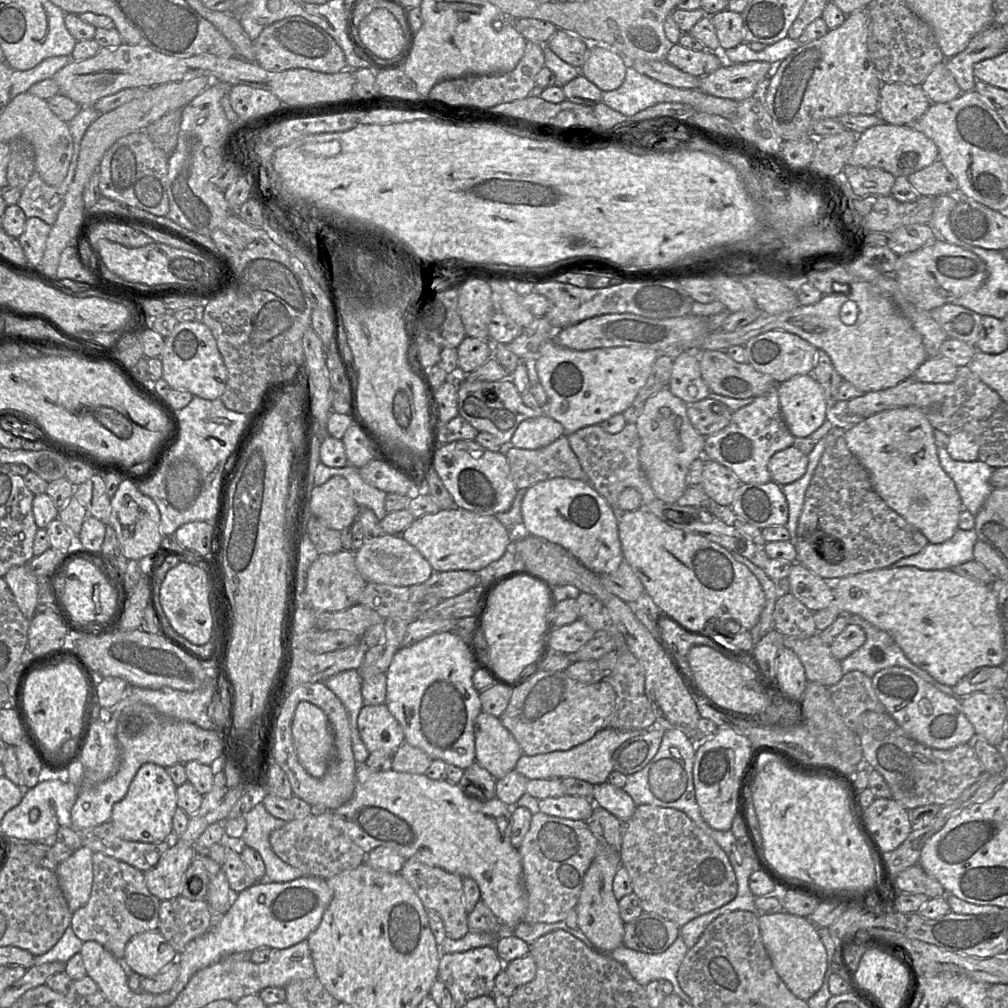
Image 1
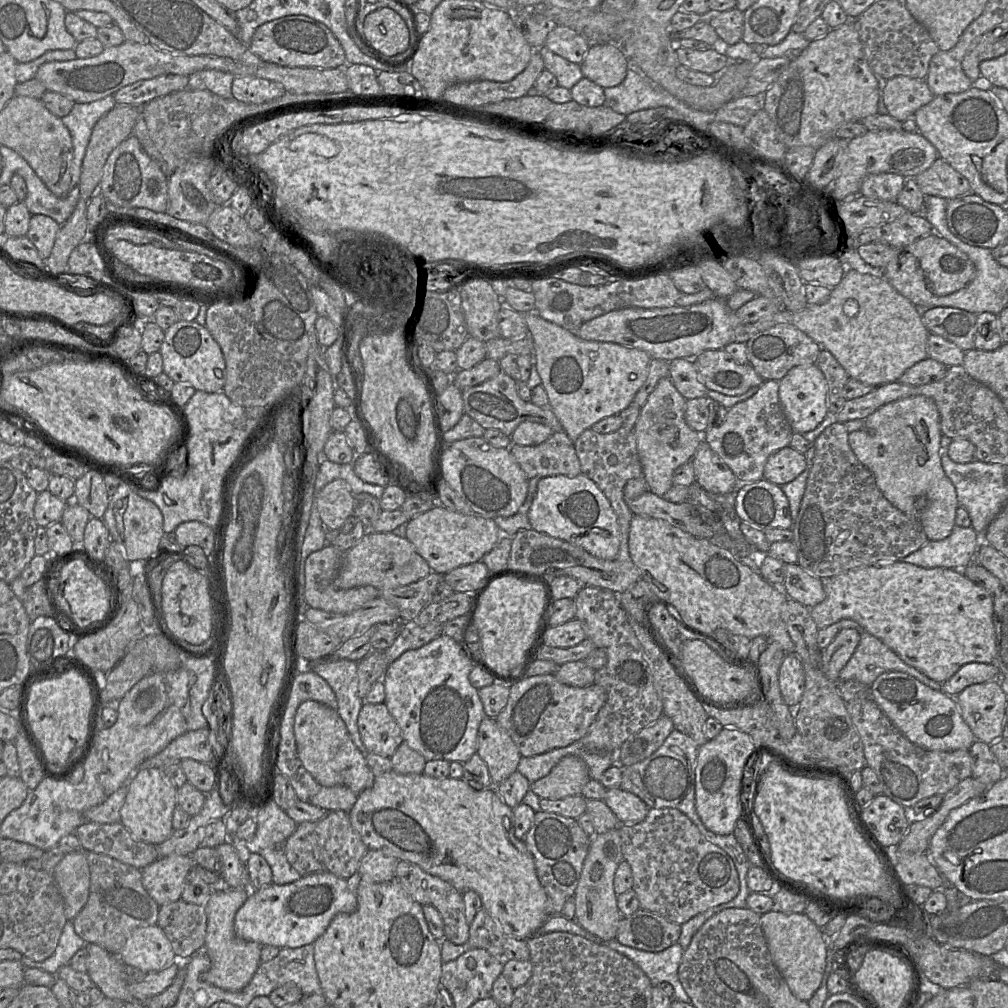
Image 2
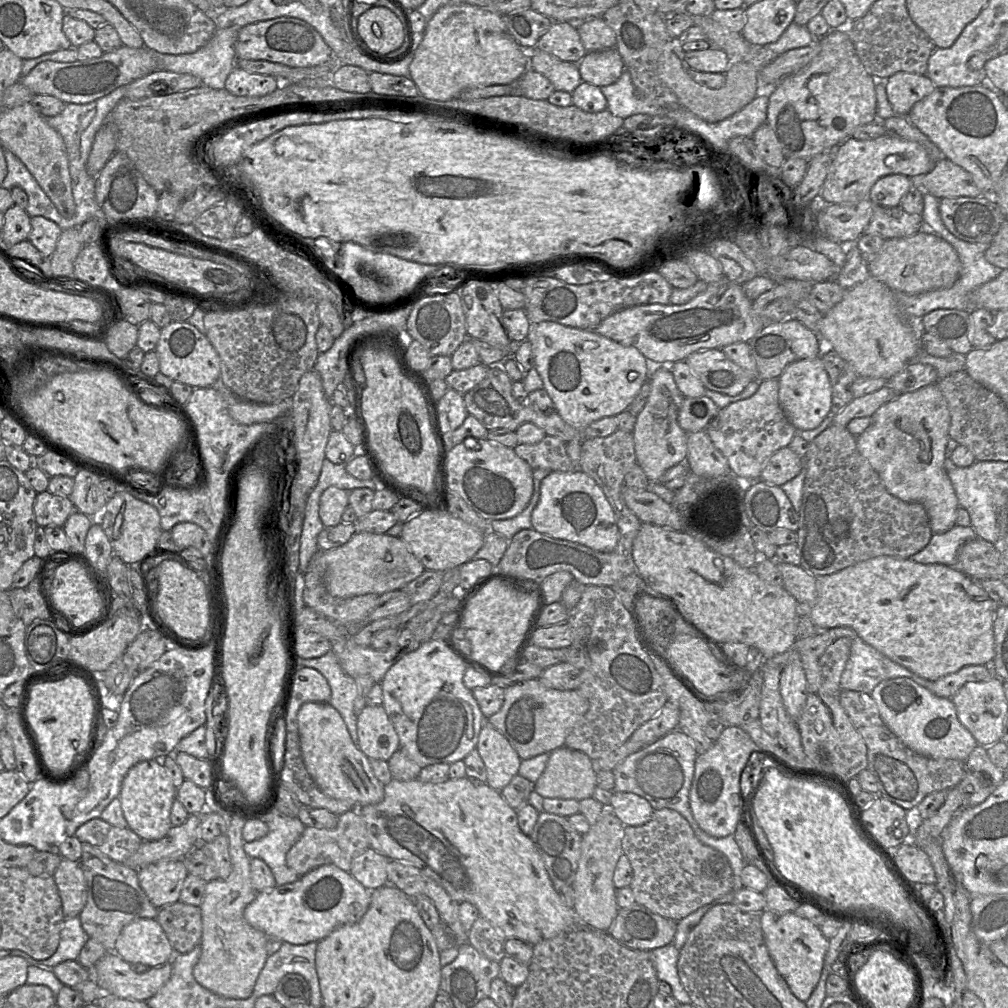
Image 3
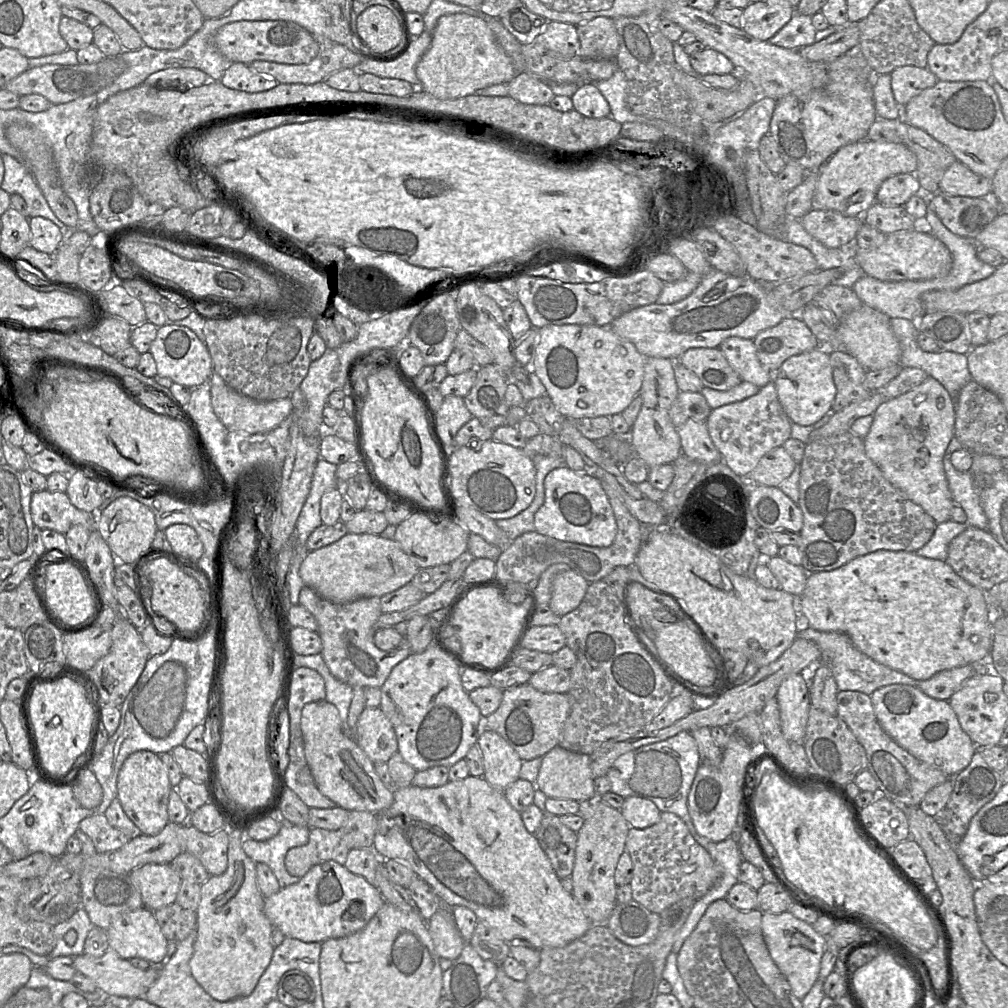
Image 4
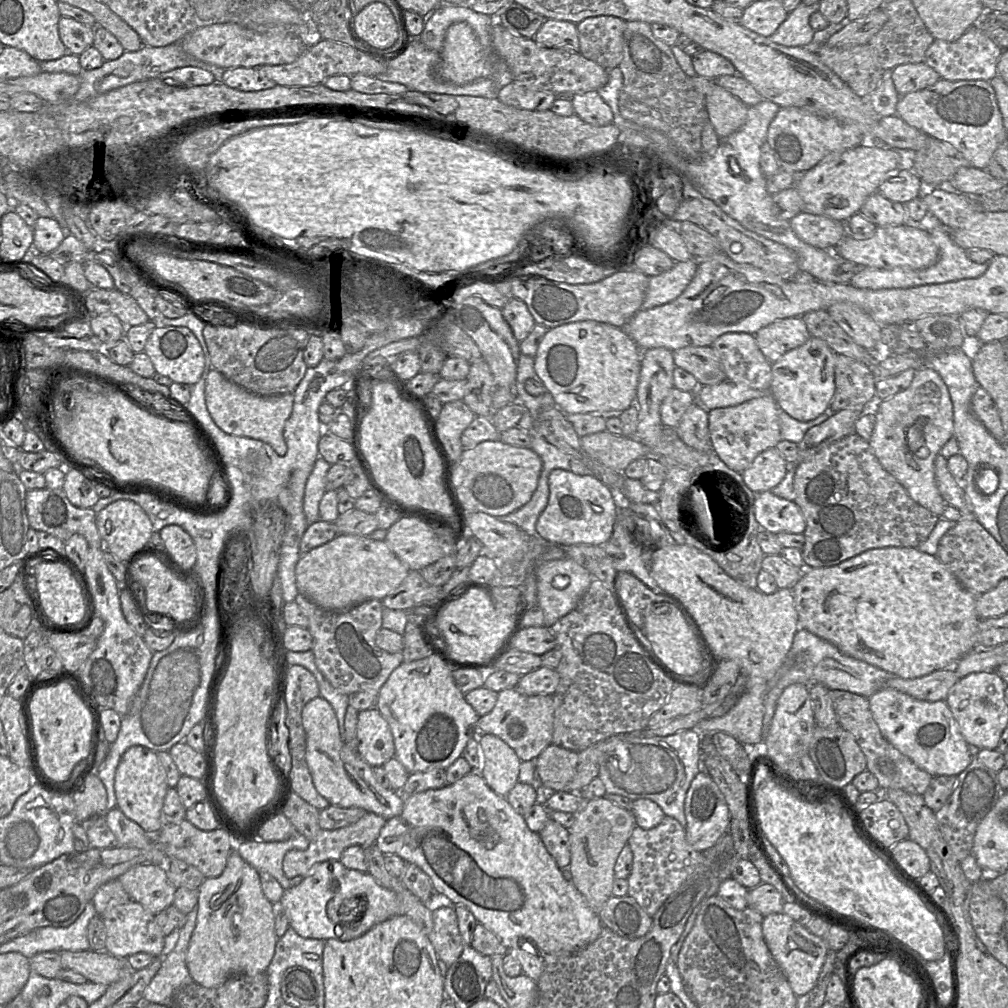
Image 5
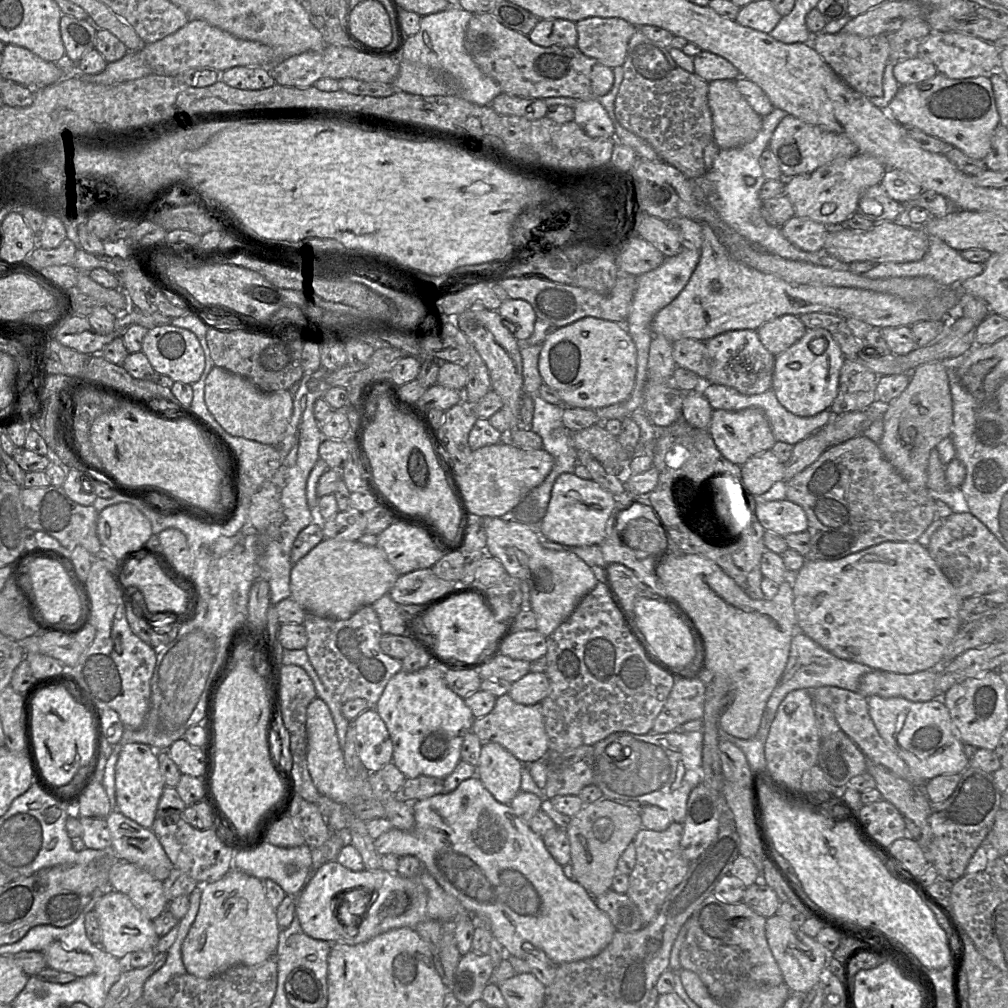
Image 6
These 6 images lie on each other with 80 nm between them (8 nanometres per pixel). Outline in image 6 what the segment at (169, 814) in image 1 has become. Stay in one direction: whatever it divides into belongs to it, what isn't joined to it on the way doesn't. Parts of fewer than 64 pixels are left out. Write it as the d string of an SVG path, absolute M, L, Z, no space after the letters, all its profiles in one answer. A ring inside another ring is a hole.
M128 743L121 748L115 766L116 805L119 812L140 826L151 829L165 786L157 751L143 743Z

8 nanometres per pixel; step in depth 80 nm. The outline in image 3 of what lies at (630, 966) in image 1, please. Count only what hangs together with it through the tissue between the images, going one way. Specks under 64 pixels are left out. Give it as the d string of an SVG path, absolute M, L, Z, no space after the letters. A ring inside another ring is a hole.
M668 944L648 950L648 953L659 981L667 982L671 986L672 995L679 1004L691 1004L691 998L685 991L677 971L680 951L673 944Z

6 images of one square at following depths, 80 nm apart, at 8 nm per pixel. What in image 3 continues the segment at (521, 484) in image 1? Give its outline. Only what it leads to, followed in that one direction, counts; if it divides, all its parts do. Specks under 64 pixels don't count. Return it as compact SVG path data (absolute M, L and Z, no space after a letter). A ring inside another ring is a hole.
M546 435L536 444L519 444L514 451L532 469L574 472L579 468L569 458L566 445L562 439Z

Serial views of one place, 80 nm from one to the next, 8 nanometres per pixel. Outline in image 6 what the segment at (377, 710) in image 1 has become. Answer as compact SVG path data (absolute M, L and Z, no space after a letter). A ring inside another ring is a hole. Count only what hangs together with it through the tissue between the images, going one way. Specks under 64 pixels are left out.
M374 707L353 720L358 756L368 772L379 771L392 761L393 744L388 729Z

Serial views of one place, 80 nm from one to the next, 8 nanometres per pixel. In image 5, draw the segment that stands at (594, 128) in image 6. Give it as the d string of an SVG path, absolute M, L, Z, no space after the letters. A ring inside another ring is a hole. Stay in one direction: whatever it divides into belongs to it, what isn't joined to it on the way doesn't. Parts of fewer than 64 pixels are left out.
M598 91L577 93L572 99L574 113L593 126L613 123L613 113Z

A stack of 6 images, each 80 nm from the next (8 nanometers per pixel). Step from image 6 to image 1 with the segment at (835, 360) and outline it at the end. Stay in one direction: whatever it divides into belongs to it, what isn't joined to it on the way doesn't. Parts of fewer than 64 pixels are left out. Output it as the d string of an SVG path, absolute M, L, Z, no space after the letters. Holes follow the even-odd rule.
M812 374L796 375L778 384L781 413L795 438L806 438L826 420L824 392Z

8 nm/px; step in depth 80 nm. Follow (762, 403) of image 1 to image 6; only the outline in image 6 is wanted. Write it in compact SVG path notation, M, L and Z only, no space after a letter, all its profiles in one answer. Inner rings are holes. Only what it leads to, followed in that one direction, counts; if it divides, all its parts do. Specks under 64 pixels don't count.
M757 408L740 411L713 410L708 432L720 453L730 462L740 466L755 454L771 450L776 443L768 419Z

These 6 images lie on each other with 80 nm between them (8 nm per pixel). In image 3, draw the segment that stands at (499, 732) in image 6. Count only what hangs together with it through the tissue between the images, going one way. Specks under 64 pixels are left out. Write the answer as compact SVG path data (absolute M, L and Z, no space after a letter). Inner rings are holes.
M530 679L511 684L505 688L505 698L501 709L486 719L497 729L515 749L521 760L551 752L565 746L567 735L589 709L588 700L576 690L556 690L543 686L539 679Z

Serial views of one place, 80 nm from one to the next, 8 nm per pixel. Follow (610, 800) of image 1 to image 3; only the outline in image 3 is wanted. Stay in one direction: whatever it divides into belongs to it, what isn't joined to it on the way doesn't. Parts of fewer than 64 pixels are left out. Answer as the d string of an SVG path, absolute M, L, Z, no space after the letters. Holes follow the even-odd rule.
M614 792L610 807L625 826L641 826L652 818L655 811L643 797L630 792Z

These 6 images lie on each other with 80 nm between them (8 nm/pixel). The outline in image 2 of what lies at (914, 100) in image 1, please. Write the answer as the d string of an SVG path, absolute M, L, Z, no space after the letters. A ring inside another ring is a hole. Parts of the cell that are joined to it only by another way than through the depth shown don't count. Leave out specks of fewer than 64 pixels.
M895 76L884 81L882 97L887 114L910 123L914 113L934 98L925 79Z

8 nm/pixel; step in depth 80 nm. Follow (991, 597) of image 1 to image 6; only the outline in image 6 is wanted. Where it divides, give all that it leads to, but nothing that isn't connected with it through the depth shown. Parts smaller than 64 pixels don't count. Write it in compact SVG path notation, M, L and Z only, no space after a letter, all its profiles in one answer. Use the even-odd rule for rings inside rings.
M886 541L837 560L806 560L804 566L796 574L792 575L792 589L797 631L803 632L836 657L865 664L875 670L913 674L939 667L943 663L947 647L963 624L959 617L959 609L965 598L959 596L951 582L933 560L927 548L918 543L918 541Z

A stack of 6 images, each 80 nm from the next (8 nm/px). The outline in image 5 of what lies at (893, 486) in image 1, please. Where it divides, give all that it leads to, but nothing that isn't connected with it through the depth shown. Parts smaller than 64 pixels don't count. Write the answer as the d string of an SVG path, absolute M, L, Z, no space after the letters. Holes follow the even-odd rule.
M923 367L907 389L875 403L873 412L875 426L868 441L873 454L915 502L942 517L948 504L936 484L934 461L954 434L953 405L943 379L933 369Z

